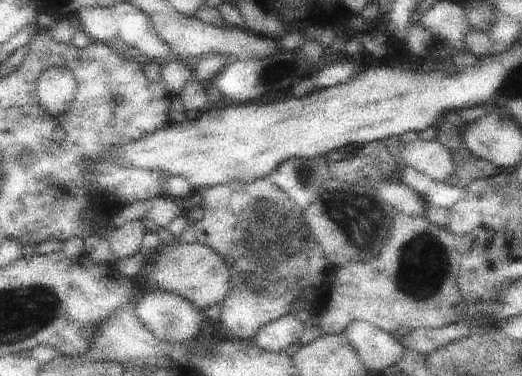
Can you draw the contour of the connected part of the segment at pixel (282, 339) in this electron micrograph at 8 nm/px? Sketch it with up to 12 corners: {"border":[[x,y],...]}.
{"border":[[293,314],[263,326],[255,346],[279,354],[297,344],[305,324]]}

